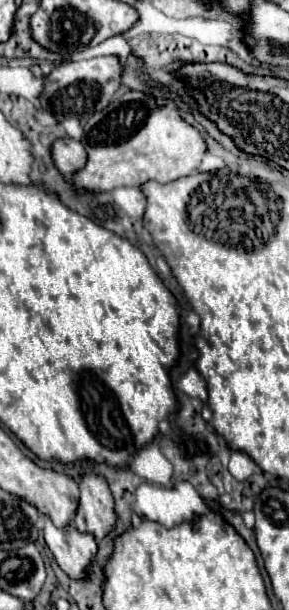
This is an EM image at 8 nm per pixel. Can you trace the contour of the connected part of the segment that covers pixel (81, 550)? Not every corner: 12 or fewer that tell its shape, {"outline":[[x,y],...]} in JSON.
{"outline":[[45,519],[45,543],[71,579],[87,579],[97,543]]}

